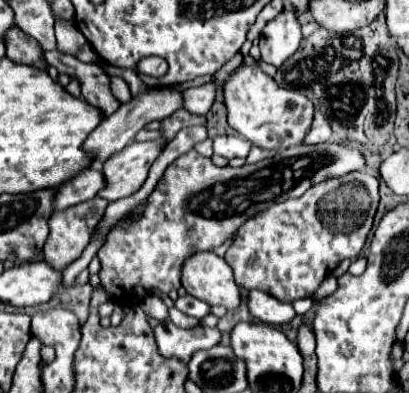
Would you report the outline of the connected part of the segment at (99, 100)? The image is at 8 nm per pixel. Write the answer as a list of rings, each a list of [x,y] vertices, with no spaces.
[[[60,51],[46,53],[44,57],[60,73],[66,73],[66,75],[78,79],[80,87],[82,87],[84,101],[90,103],[92,107],[100,109],[100,113],[104,117],[112,115],[120,107],[120,101],[110,91],[110,77],[108,77],[108,73],[102,67],[90,65],[90,63],[82,63],[80,59],[68,57],[68,55],[60,53]]]

